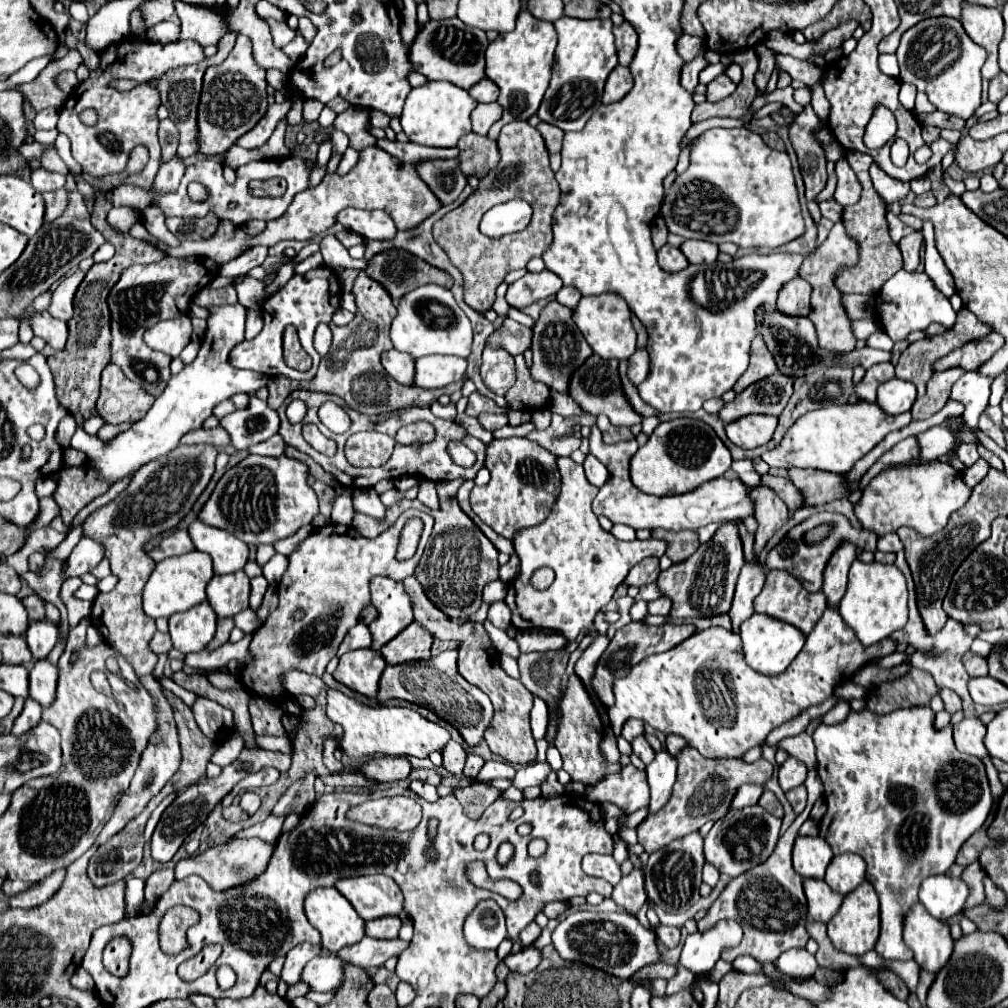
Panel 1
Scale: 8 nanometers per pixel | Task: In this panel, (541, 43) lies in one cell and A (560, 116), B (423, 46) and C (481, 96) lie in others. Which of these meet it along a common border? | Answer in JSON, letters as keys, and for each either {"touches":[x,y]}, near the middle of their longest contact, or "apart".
{"A":{"touches":[551,66]},"B":{"touches":[485,59]},"C":{"touches":[496,86]}}

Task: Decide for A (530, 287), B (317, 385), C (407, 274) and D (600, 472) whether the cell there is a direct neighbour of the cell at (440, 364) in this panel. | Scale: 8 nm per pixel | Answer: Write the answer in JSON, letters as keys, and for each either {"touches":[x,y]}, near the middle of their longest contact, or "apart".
{"A":"apart","B":{"touches":[440,387]},"C":"apart","D":"apart"}

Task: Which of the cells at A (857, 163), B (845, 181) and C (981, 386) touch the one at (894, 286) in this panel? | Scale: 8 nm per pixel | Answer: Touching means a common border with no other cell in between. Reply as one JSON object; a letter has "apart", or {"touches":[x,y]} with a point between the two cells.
{"A":{"touches":[885,282]},"B":"apart","C":"apart"}

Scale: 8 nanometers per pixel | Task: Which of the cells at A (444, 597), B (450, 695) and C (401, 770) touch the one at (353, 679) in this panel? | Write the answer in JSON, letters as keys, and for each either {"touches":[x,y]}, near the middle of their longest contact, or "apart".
{"A":"apart","B":{"touches":[379,680]},"C":"apart"}

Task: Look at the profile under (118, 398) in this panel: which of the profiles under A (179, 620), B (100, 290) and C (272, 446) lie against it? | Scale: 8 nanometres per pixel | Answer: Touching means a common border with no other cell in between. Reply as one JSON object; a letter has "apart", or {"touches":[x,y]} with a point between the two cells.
{"A":"apart","B":{"touches":[99,388]},"C":"apart"}

